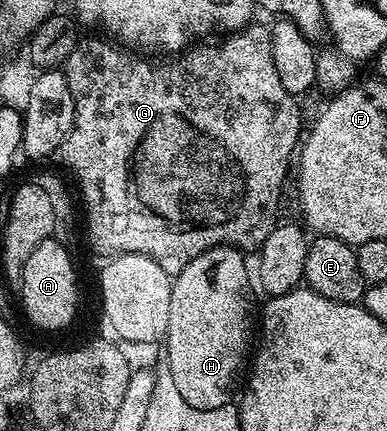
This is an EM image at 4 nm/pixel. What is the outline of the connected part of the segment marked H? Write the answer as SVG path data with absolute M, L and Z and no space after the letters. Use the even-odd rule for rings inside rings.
M221 244L199 254L199 258L191 258L180 274L172 277L170 322L163 339L163 356L169 361L171 378L175 378L179 394L199 410L215 410L234 399L237 375L241 367L243 372L251 356L251 268L245 265L245 256L242 249Z

